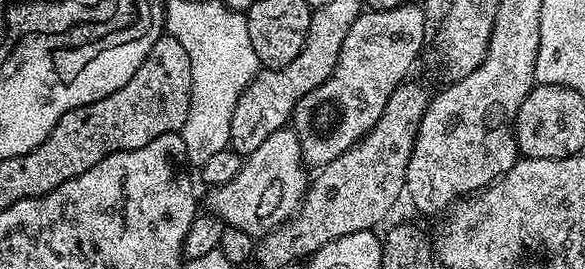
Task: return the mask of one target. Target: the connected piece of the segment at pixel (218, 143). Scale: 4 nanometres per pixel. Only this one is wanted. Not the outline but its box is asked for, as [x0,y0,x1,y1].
[176,22,259,164]

